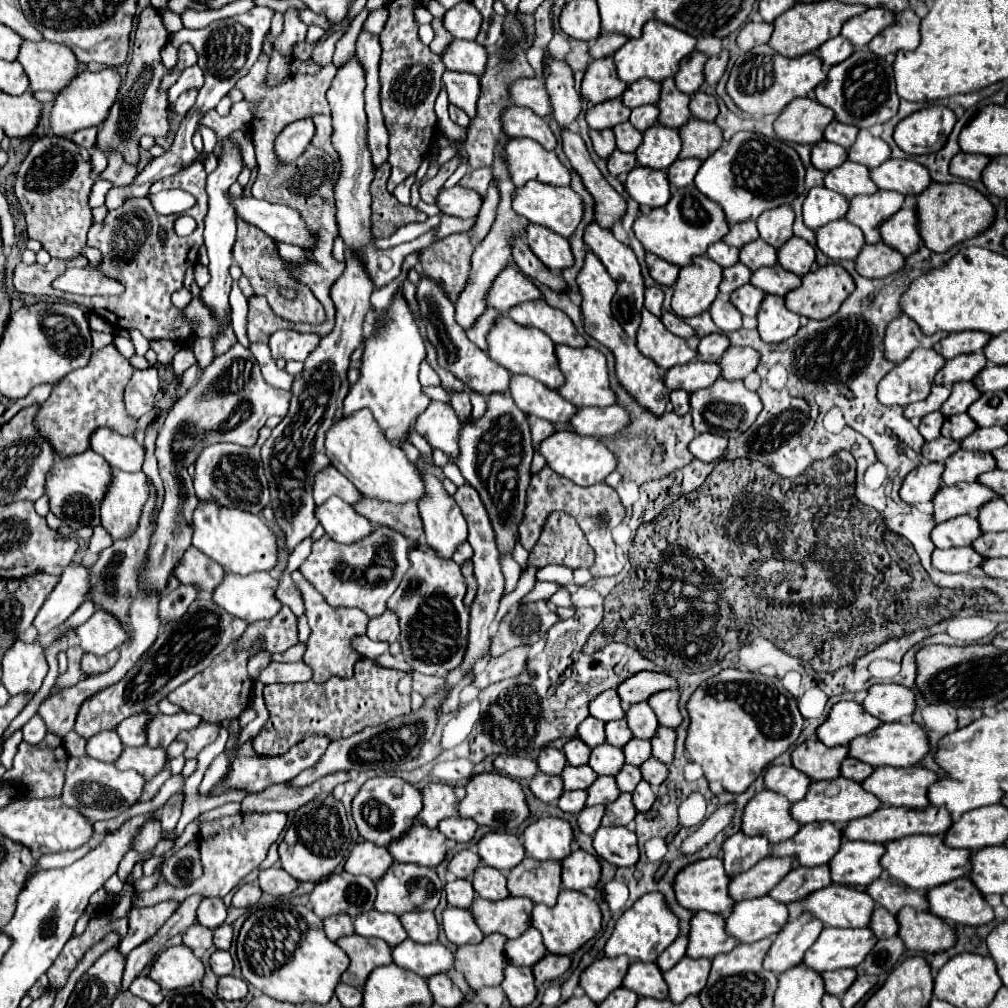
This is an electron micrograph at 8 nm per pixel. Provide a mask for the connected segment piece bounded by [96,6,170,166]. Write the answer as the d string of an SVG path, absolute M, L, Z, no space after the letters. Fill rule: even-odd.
M146 6L140 12L138 28L134 36L134 52L128 64L128 74L120 86L118 98L110 108L108 118L104 124L98 126L98 140L96 146L104 152L120 152L128 164L136 166L140 158L140 138L150 134L154 138L162 138L168 132L168 92L160 88L160 80L170 72L160 58L162 48L168 44L170 32L162 24L162 16L154 6ZM134 108L138 114L134 114Z

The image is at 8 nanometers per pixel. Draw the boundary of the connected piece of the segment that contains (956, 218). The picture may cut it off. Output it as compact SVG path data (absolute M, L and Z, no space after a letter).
M932 182L930 188L926 188L922 194L916 196L918 200L918 220L920 220L920 236L924 244L932 252L946 252L954 244L960 244L964 240L974 238L976 234L982 234L988 230L994 222L996 210L992 202L978 190L966 186L966 184L938 184Z

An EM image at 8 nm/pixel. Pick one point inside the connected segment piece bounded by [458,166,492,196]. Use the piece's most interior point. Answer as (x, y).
(478, 179)

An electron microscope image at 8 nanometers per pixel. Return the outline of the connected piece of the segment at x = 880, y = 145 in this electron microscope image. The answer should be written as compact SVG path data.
M860 130L858 140L848 150L848 160L868 166L870 170L890 158L890 148L882 138L872 138L866 130Z

